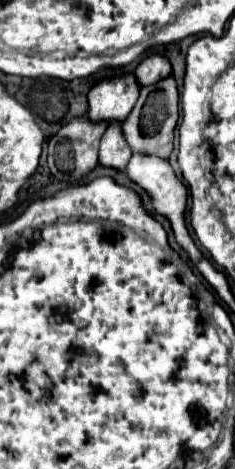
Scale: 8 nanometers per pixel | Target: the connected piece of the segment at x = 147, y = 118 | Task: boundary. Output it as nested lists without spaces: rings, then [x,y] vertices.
[[[173,76],[141,88],[139,100],[131,112],[131,116],[123,122],[123,136],[131,148],[133,154],[147,154],[147,156],[159,156],[169,160],[173,152],[173,134],[175,126],[179,120],[179,92],[177,92],[177,82]]]

